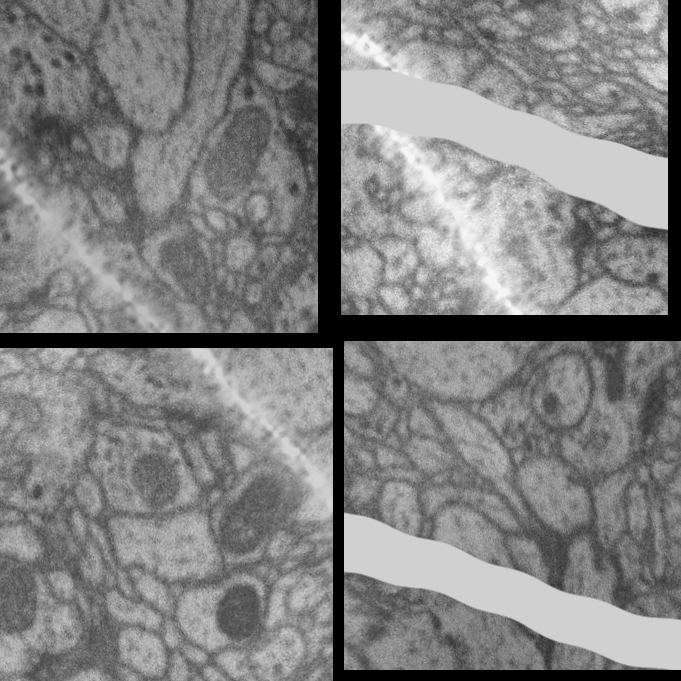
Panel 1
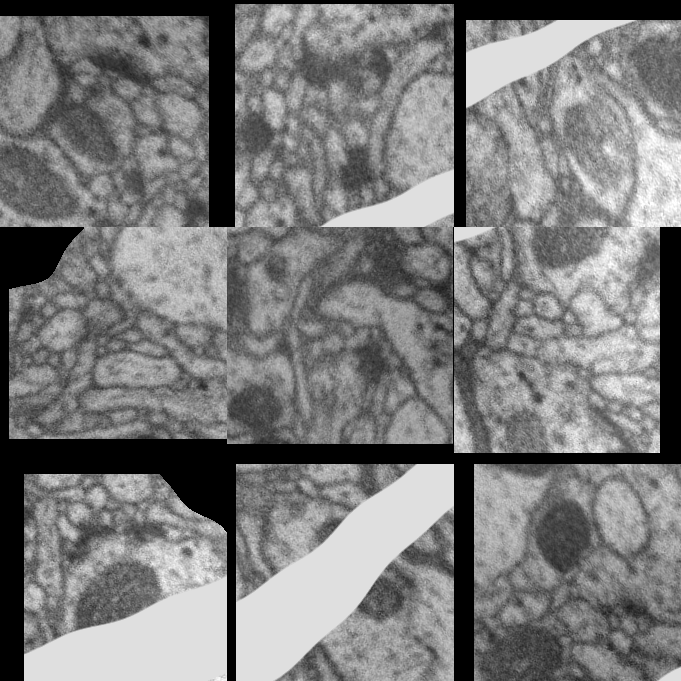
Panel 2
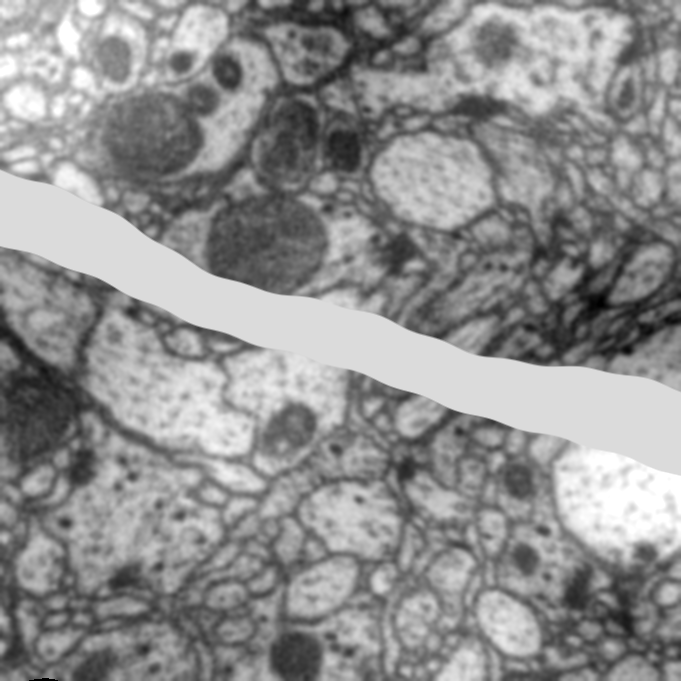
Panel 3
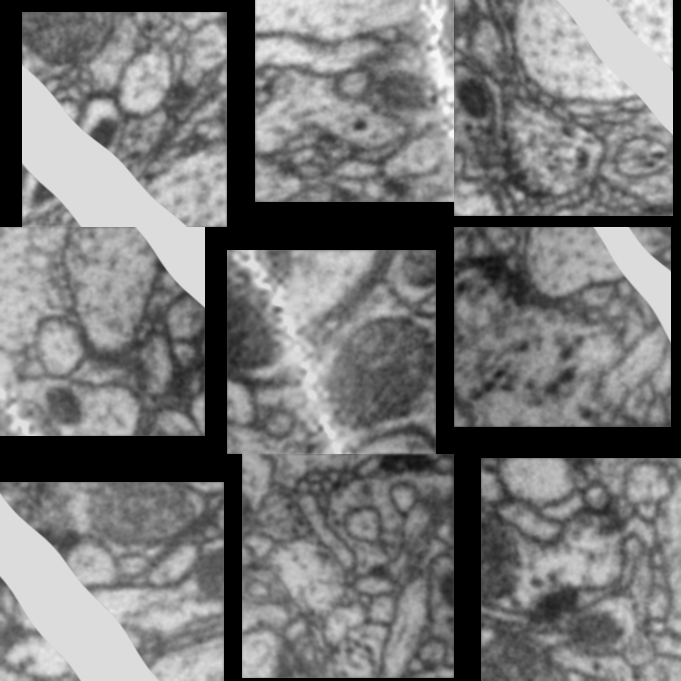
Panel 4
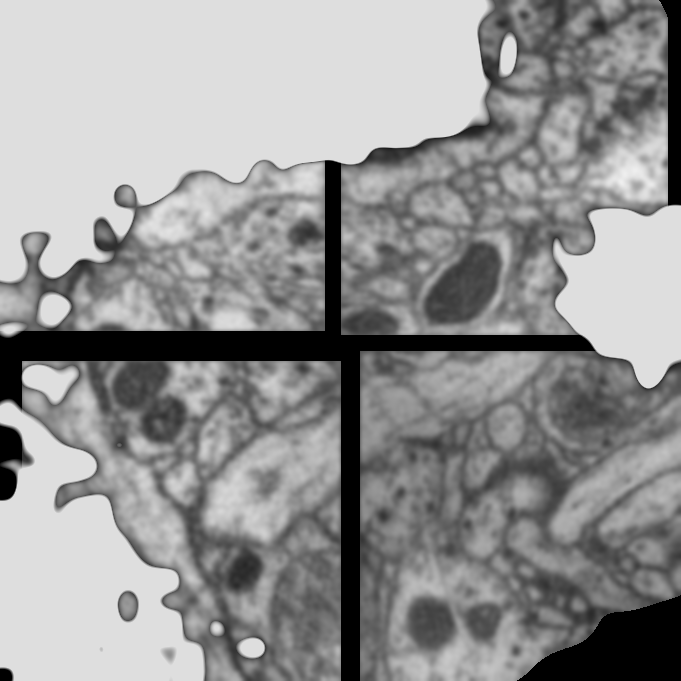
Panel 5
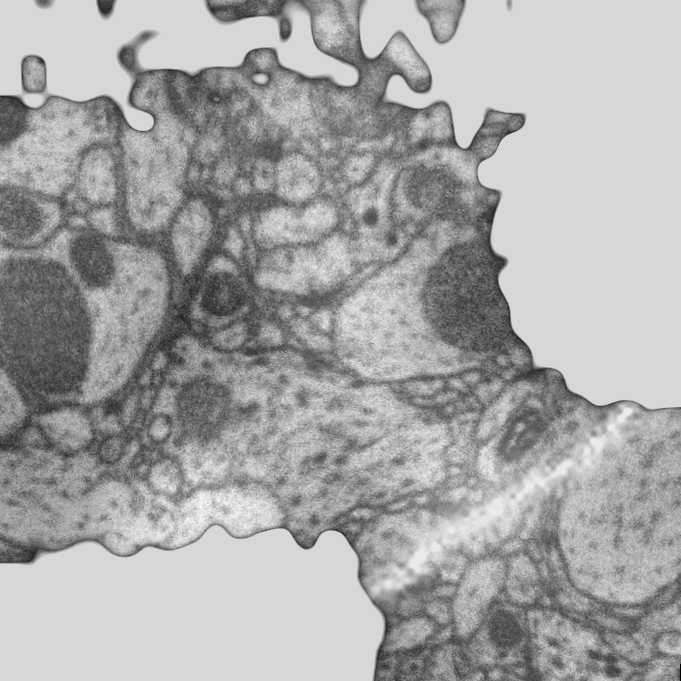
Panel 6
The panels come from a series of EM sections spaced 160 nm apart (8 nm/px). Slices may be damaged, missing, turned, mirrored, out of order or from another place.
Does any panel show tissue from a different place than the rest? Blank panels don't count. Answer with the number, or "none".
5

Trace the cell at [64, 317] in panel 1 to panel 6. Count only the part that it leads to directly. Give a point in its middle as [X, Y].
[70, 430]

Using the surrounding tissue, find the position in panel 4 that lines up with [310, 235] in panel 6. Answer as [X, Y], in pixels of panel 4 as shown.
[45, 670]

